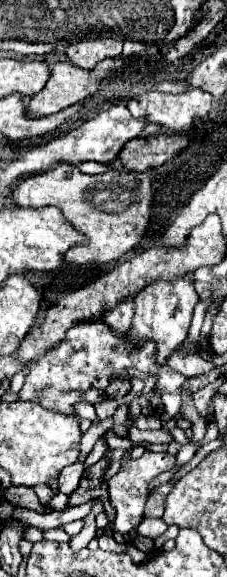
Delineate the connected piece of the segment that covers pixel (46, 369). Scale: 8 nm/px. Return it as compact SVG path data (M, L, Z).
M102 318L98 320L84 320L78 322L76 326L72 326L66 332L66 340L62 340L58 346L54 346L52 350L48 350L38 362L34 362L34 366L30 368L26 382L18 394L20 400L26 402L34 402L40 404L46 410L52 412L60 412L66 416L76 414L74 404L84 400L84 394L92 388L96 390L106 390L108 384L116 378L122 380L132 380L132 378L140 378L146 380L148 376L156 378L156 392L182 392L182 416L184 420L188 420L192 424L193 436L190 441L200 442L206 434L206 418L202 418L192 402L192 392L184 390L184 384L188 382L186 376L174 372L170 366L166 364L158 364L156 360L156 344L152 340L146 340L140 348L134 346L134 342L128 338L126 334L118 334L114 332Z

